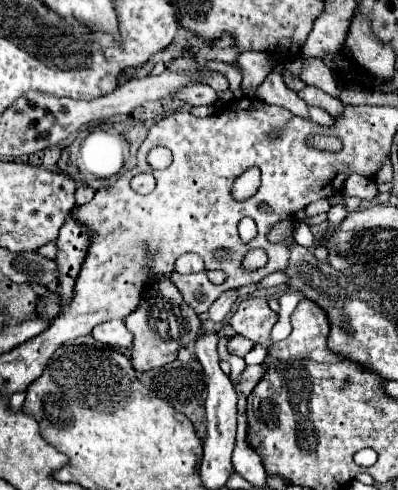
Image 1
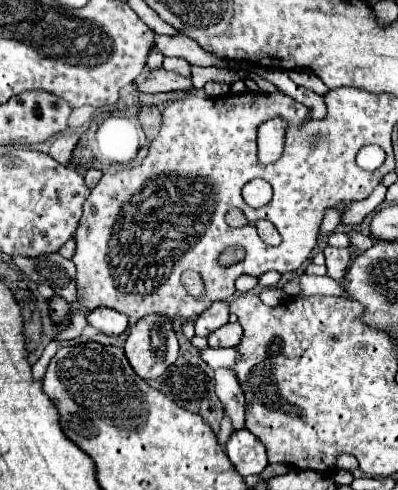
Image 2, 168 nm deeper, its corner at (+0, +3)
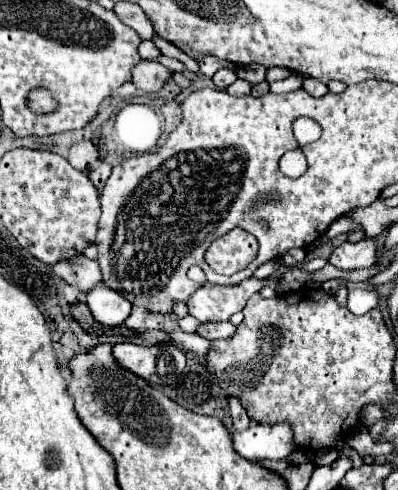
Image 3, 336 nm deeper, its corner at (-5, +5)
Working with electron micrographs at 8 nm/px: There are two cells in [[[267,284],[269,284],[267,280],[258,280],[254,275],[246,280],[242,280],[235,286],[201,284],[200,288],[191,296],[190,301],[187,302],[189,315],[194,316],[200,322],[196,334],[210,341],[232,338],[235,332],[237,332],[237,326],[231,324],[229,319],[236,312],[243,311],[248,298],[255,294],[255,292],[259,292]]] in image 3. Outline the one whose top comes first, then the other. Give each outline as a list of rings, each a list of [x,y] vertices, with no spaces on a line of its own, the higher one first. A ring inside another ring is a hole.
[[[254,275],[235,286],[201,284],[187,302],[189,315],[200,324],[229,321],[233,314],[243,311],[250,296],[267,284],[267,280],[258,280]]]
[[[229,321],[223,322],[207,322],[200,324],[196,334],[202,336],[203,339],[210,341],[225,340],[226,338],[232,338],[237,332],[237,326],[234,326]]]

